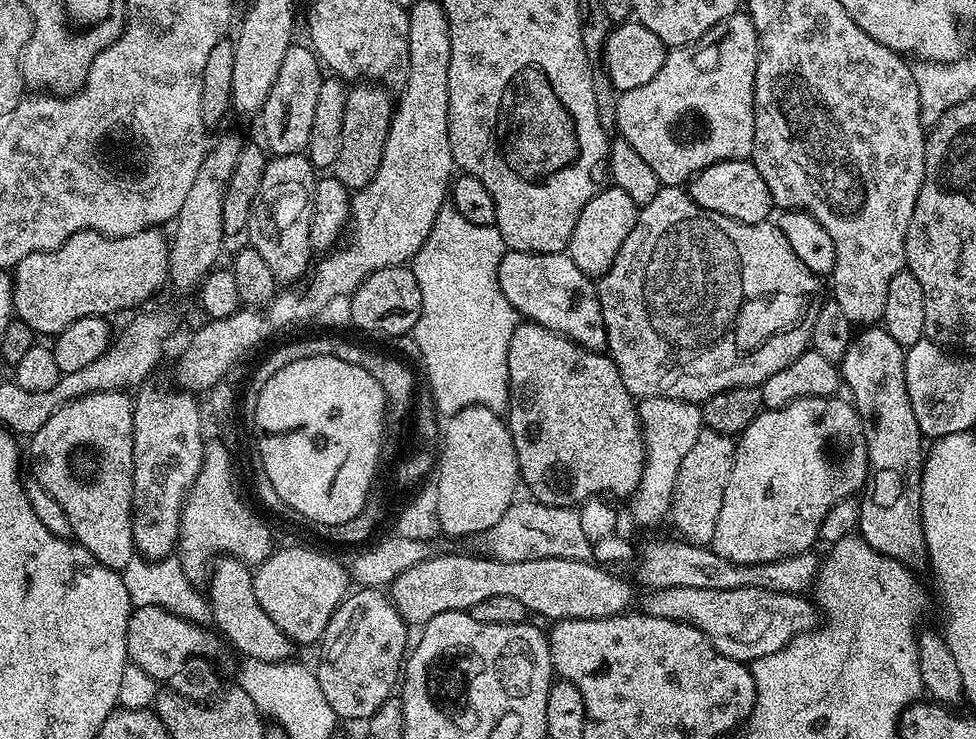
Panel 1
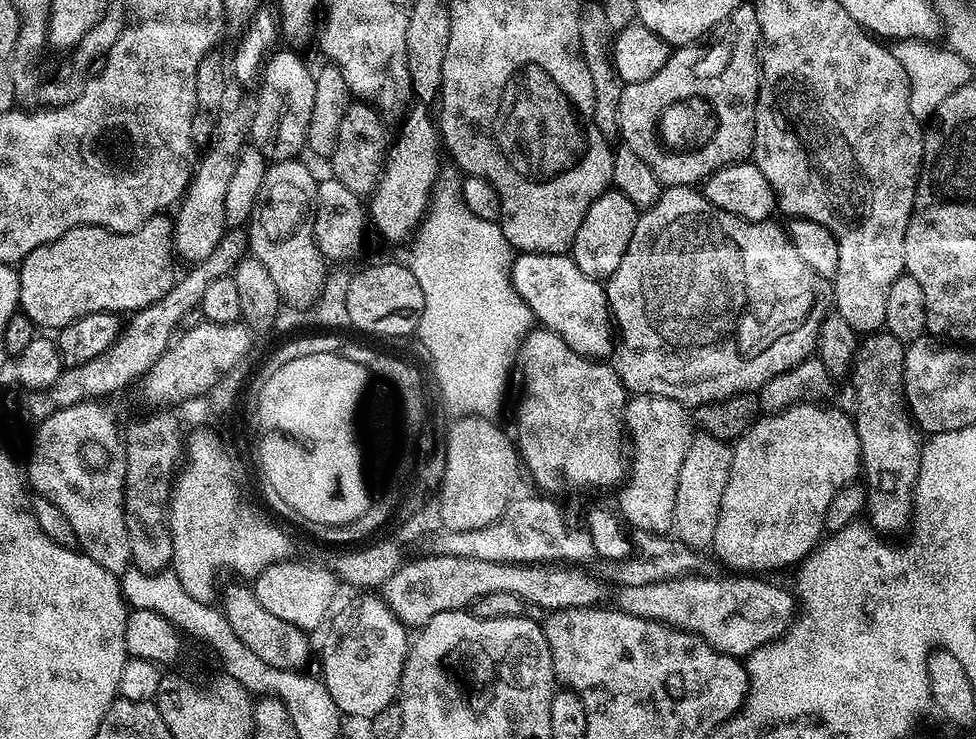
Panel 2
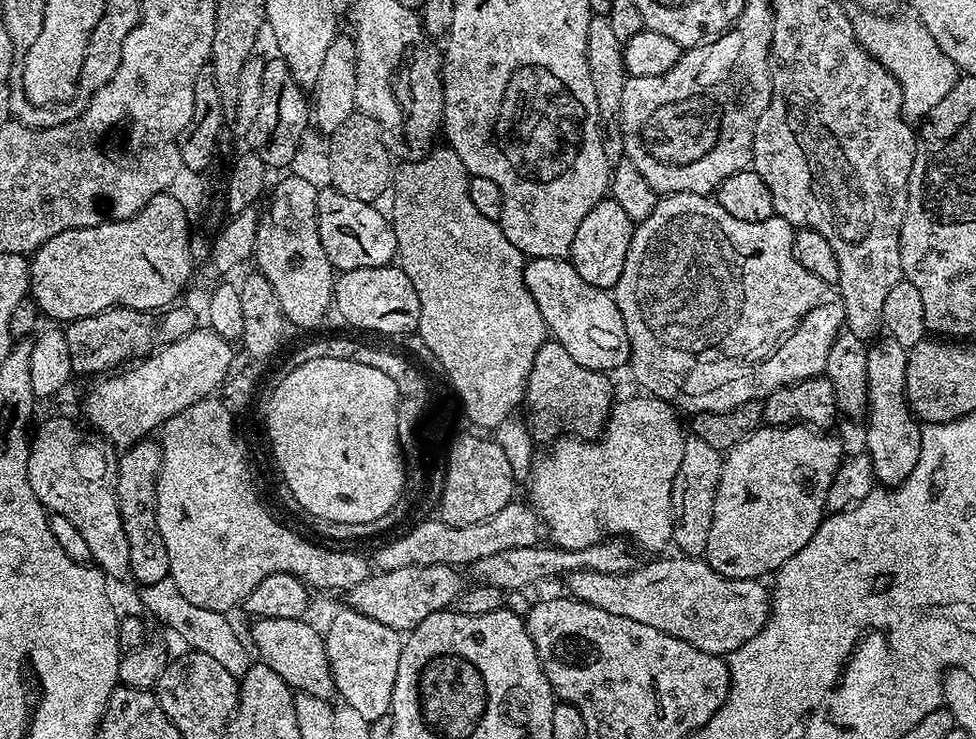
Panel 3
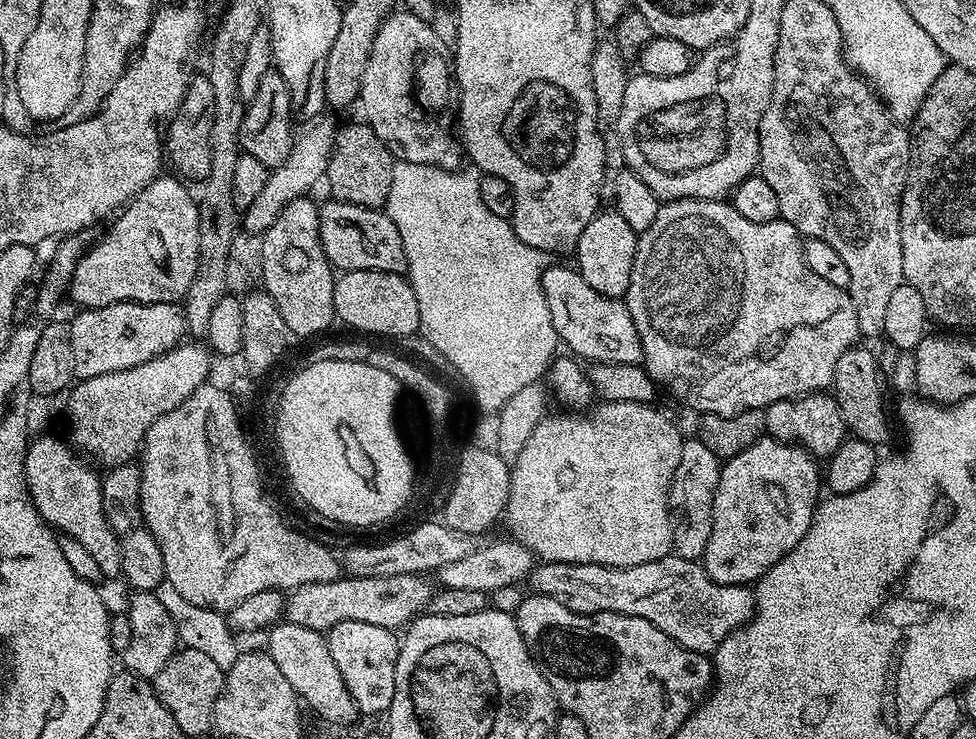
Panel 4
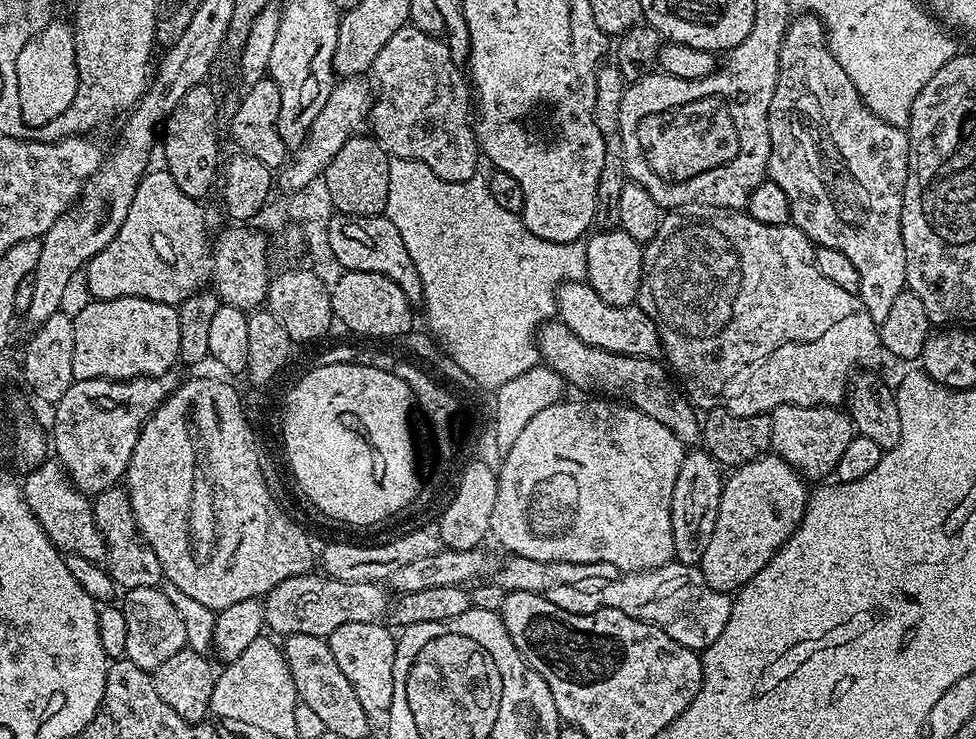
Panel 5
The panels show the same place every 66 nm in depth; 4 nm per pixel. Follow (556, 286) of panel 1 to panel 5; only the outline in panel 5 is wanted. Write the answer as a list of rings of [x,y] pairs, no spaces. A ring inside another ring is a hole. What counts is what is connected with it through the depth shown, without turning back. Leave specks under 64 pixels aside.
[[[565,282],[556,290],[555,311],[558,319],[577,335],[583,343],[602,350],[612,351],[614,354],[655,357],[661,351],[660,335],[656,333],[656,324],[639,306],[631,304],[625,308],[610,306],[610,302],[602,302],[598,294],[587,282]]]

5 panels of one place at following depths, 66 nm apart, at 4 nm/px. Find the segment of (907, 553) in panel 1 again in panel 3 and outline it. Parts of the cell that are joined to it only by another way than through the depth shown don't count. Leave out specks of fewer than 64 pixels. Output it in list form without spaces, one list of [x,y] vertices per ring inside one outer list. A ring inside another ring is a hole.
[[[887,334],[868,344],[868,429],[864,432],[866,454],[874,466],[877,481],[884,486],[901,484],[918,466],[921,425],[908,407],[906,366],[909,349]]]

